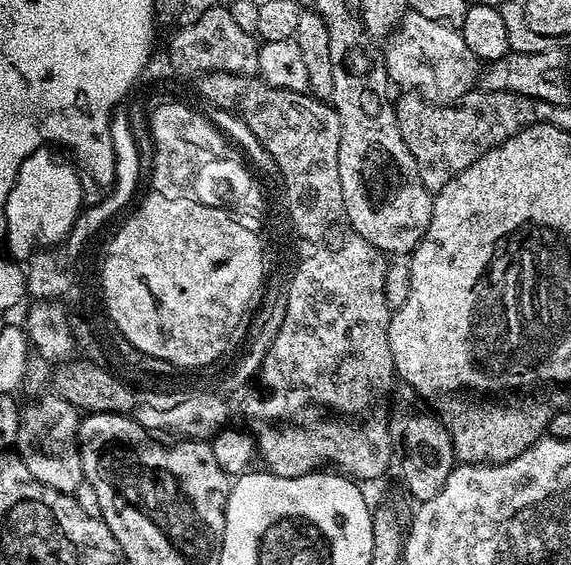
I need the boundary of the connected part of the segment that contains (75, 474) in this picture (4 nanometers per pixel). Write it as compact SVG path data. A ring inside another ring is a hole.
M46 392L29 407L21 410L21 427L17 433L19 453L35 480L43 480L47 488L55 488L64 494L76 495L85 473L81 467L81 455L77 441L79 411L55 392Z

